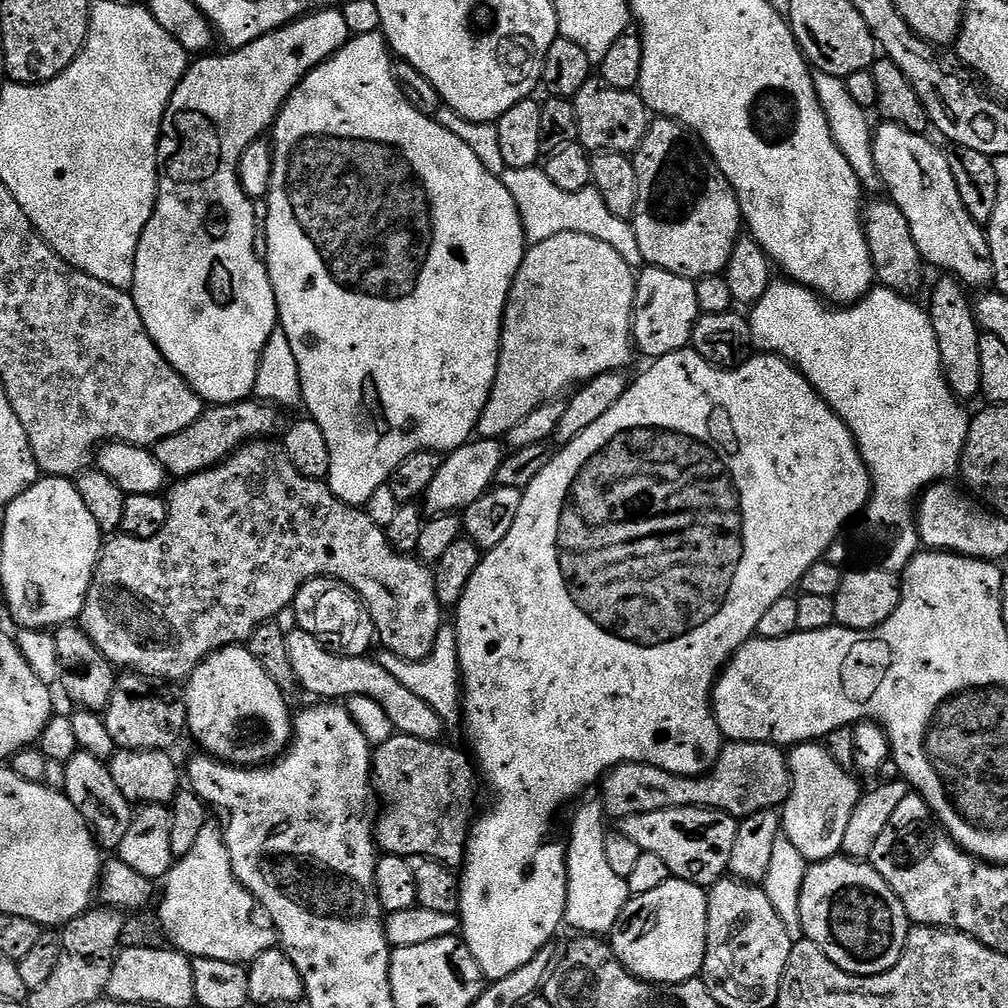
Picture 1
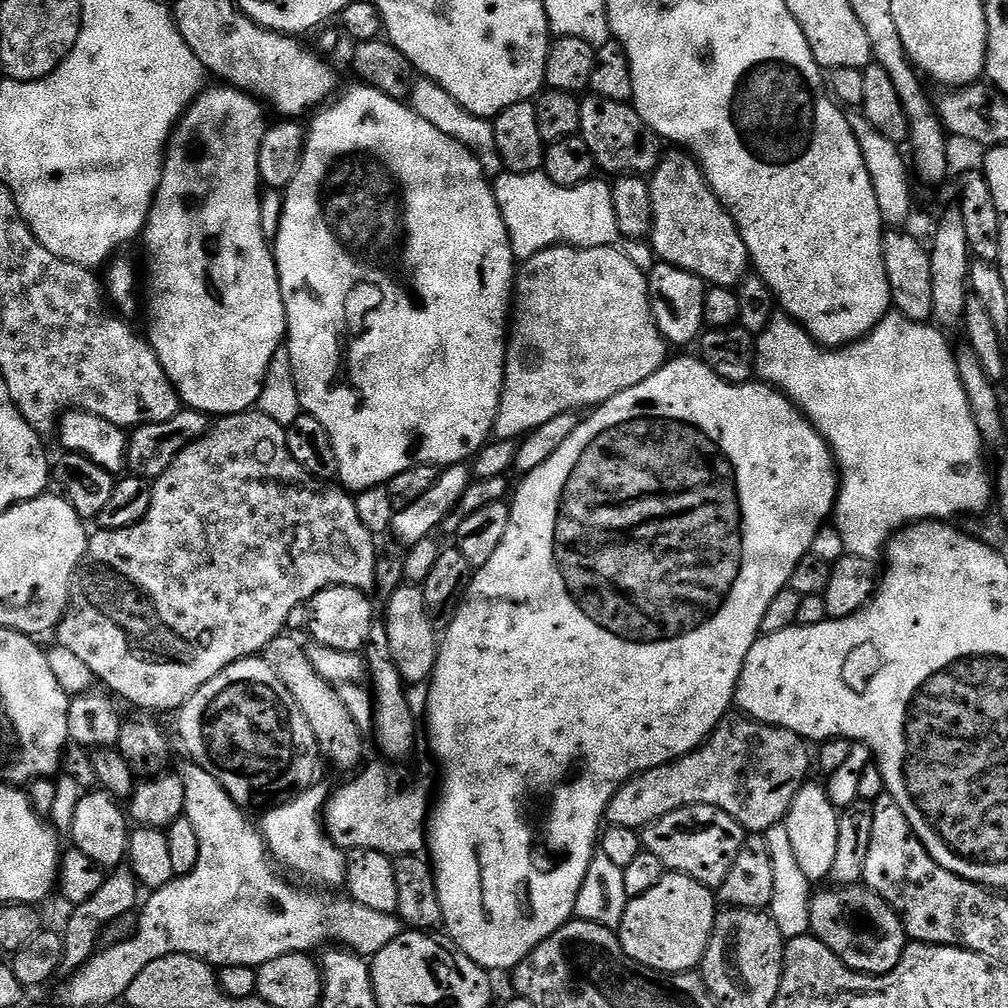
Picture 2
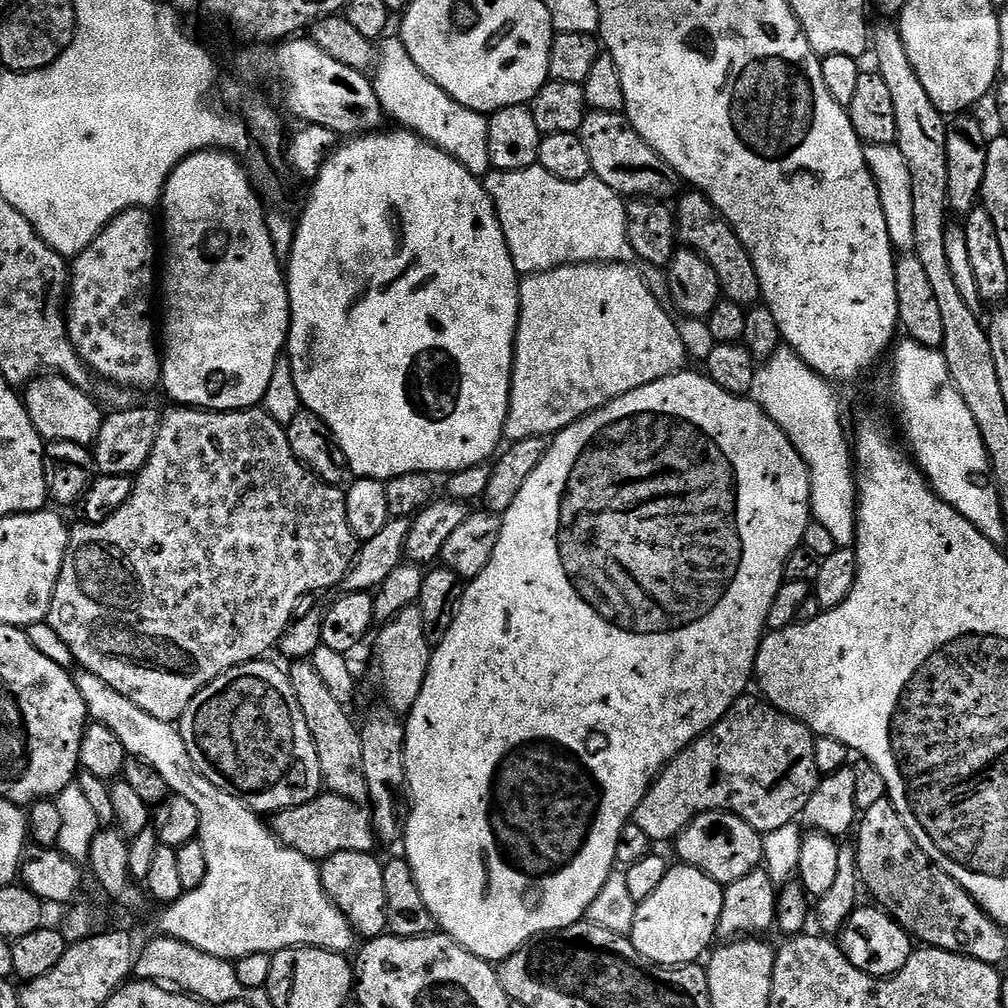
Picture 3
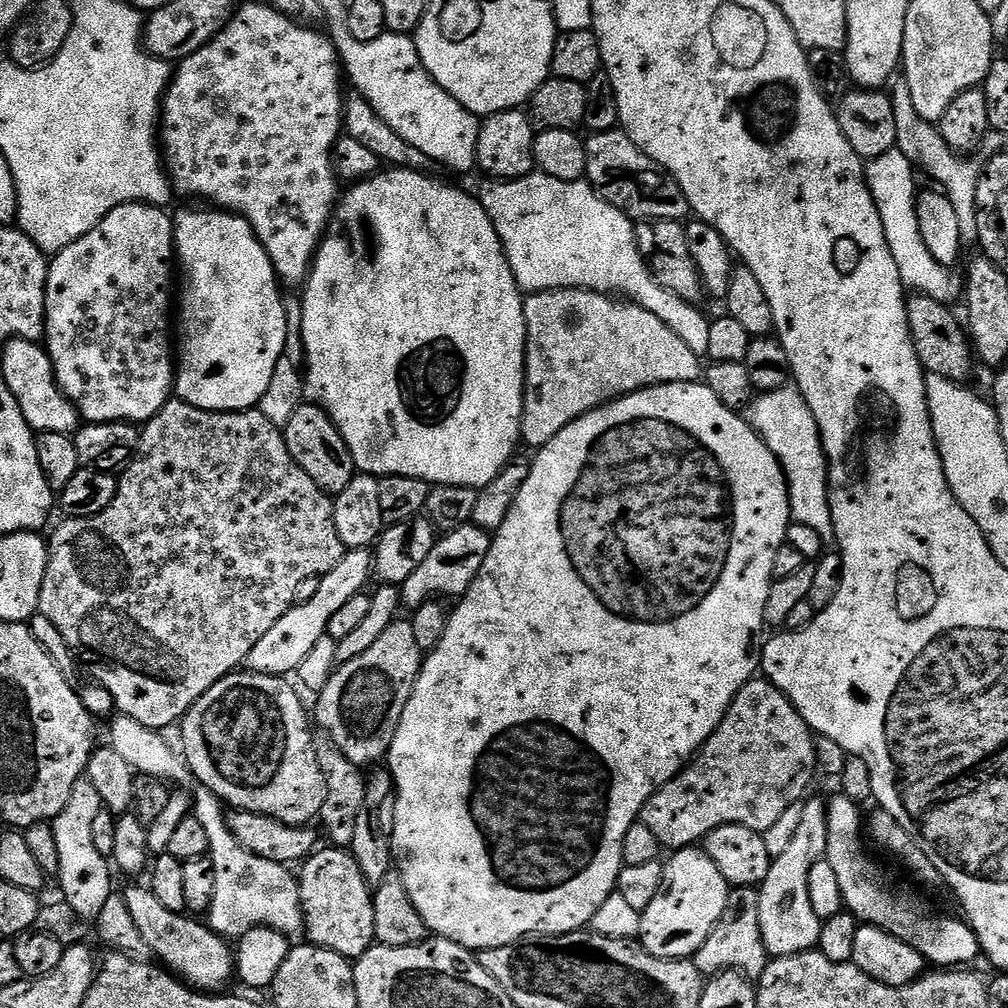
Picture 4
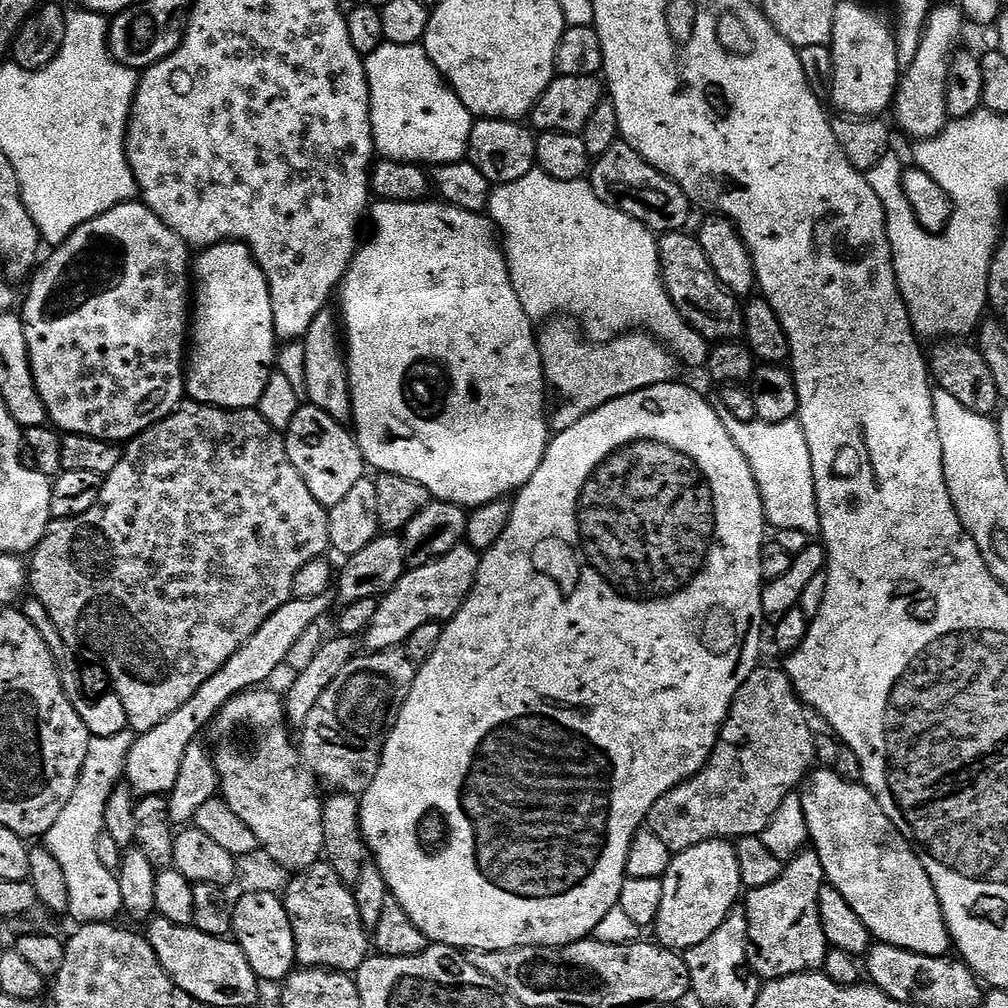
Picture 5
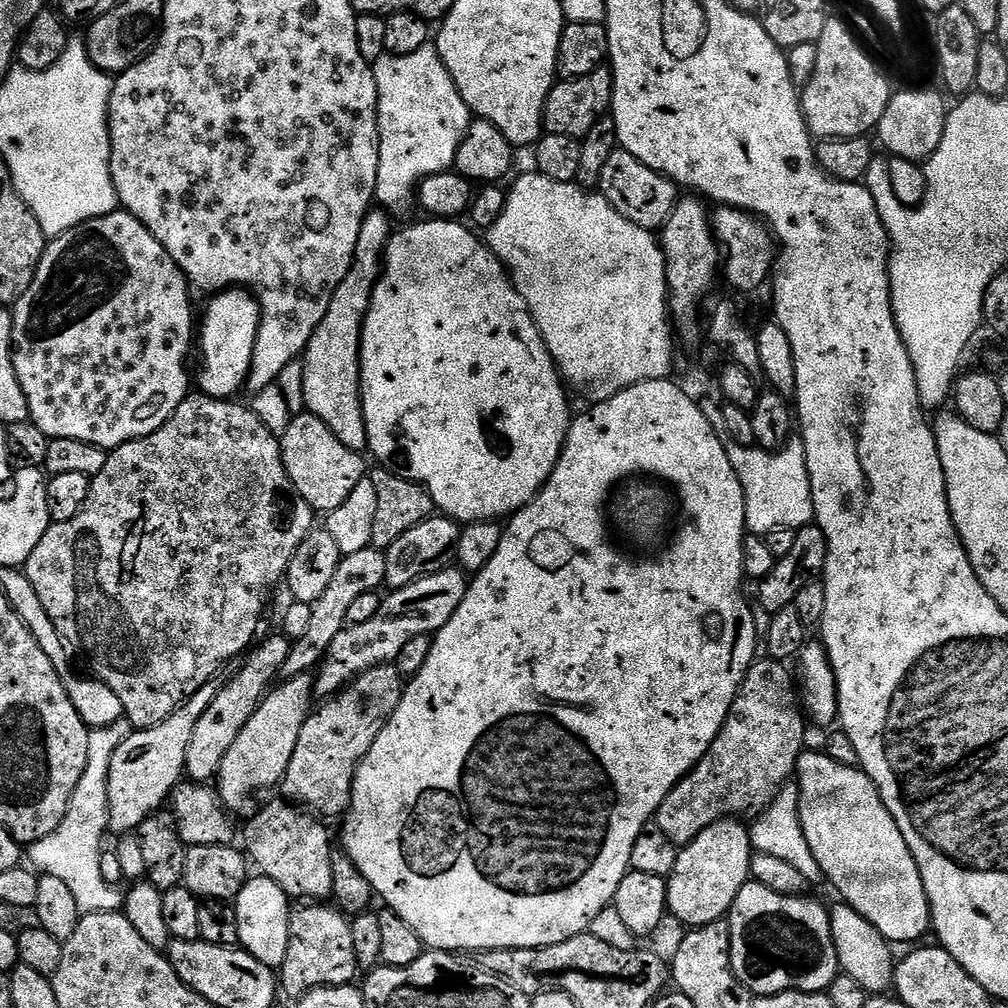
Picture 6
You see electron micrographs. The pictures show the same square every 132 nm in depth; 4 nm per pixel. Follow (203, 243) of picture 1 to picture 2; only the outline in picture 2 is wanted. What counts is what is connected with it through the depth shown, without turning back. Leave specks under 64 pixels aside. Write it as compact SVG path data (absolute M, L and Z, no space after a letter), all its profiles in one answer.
M205 87L204 91L189 104L184 115L176 121L176 127L172 129L172 134L168 138L168 146L164 150L164 167L160 169L160 184L156 187L156 197L152 199L152 208L148 212L148 221L144 223L142 233L144 260L148 263L148 273L145 276L143 273L142 276L142 304L148 307L146 339L155 350L162 370L166 370L181 401L196 412L203 412L212 418L233 416L236 412L246 412L259 405L260 394L264 389L264 379L268 376L268 367L281 351L288 330L288 319L276 269L274 248L269 237L265 236L262 230L262 214L260 213L262 185L258 170L258 150L266 127L265 109L255 96L250 96L247 92L240 91L239 88L216 87L220 88Z

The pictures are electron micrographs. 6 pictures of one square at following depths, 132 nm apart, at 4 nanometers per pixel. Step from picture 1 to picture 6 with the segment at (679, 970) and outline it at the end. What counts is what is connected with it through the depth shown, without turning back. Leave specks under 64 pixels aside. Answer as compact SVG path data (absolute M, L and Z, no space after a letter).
M729 818L706 826L694 842L677 851L674 870L666 877L669 913L677 916L689 929L725 919L734 898L738 898L738 890L749 883L753 851L752 834L747 823Z

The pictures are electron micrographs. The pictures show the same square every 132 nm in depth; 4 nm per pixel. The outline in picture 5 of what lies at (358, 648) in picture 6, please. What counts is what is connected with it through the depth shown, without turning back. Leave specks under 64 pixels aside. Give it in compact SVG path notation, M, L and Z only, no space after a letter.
M467 542L458 545L450 554L442 554L434 562L430 562L421 568L408 568L404 576L389 592L384 593L382 599L377 603L374 622L368 627L362 637L362 644L368 652L385 652L387 648L399 649L418 630L418 626L427 624L440 624L451 620L452 615L462 606L462 602L470 594L474 586L474 578L478 574L481 553L476 552Z

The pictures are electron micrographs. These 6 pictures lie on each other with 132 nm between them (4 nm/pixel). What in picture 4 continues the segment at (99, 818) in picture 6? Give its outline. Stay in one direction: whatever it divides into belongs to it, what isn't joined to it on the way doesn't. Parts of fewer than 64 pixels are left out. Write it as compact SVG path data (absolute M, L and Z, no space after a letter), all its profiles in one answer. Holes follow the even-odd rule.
M86 778L74 782L74 790L70 800L51 821L54 830L54 839L58 842L58 866L60 874L58 883L64 891L63 903L68 904L83 920L95 921L98 914L102 914L102 906L106 906L106 898L114 895L112 888L113 869L110 867L109 857L98 854L94 847L94 818L102 811L98 798L98 790ZM109 868L109 869L108 869Z

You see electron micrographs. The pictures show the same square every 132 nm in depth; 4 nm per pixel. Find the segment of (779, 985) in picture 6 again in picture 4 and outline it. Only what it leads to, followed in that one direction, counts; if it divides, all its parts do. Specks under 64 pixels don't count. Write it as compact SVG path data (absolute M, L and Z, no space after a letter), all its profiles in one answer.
M808 798L802 804L802 822L794 834L794 842L774 857L770 874L759 885L760 901L758 918L762 926L762 942L769 957L793 956L799 952L811 952L819 945L822 921L810 906L810 870L825 859L828 850L828 805L829 801Z

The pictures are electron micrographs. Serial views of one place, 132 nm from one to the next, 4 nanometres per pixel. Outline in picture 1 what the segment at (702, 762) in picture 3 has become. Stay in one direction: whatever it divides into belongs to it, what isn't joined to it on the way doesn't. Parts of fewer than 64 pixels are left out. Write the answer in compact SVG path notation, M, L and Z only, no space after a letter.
M737 740L725 743L721 747L718 762L710 772L702 776L680 776L675 770L630 762L611 769L603 777L599 788L600 804L605 812L603 815L609 821L612 819L613 822L634 818L634 814L654 814L654 810L670 810L671 808L713 808L719 812L743 818L750 814L758 814L758 810L779 809L788 799L788 791L792 788L792 775L788 769L785 749L781 745Z

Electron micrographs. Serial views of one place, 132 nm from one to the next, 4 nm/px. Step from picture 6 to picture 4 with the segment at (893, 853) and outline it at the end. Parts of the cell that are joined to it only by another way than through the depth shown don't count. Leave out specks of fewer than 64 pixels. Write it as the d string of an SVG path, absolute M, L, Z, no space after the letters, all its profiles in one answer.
M842 794L831 797L828 805L826 859L838 877L838 886L842 886L845 909L857 921L886 930L894 938L906 942L906 946L914 946L914 950L918 950L918 954L922 954L925 961L937 969L956 970L961 966L972 966L976 956L981 955L980 943L972 932L972 927L963 919L939 916L918 893L895 888L884 877L883 870L868 857L868 852L864 849L866 836L862 831L862 820L860 824L860 812L856 803Z

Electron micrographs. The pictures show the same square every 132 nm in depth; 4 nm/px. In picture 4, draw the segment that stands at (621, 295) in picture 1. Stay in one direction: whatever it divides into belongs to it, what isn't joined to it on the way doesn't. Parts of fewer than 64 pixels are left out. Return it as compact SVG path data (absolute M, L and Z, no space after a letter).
M557 288L551 292L535 292L524 301L524 317L526 318L526 358L524 359L524 409L520 419L520 439L525 445L529 444L532 450L545 448L551 440L570 422L582 418L587 412L601 408L611 400L619 400L622 396L629 396L632 392L640 392L644 388L653 388L659 384L694 384L701 379L702 363L700 356L695 352L693 345L683 340L658 314L650 314L641 304L633 304L623 298L613 298L602 292L590 292L587 288Z

